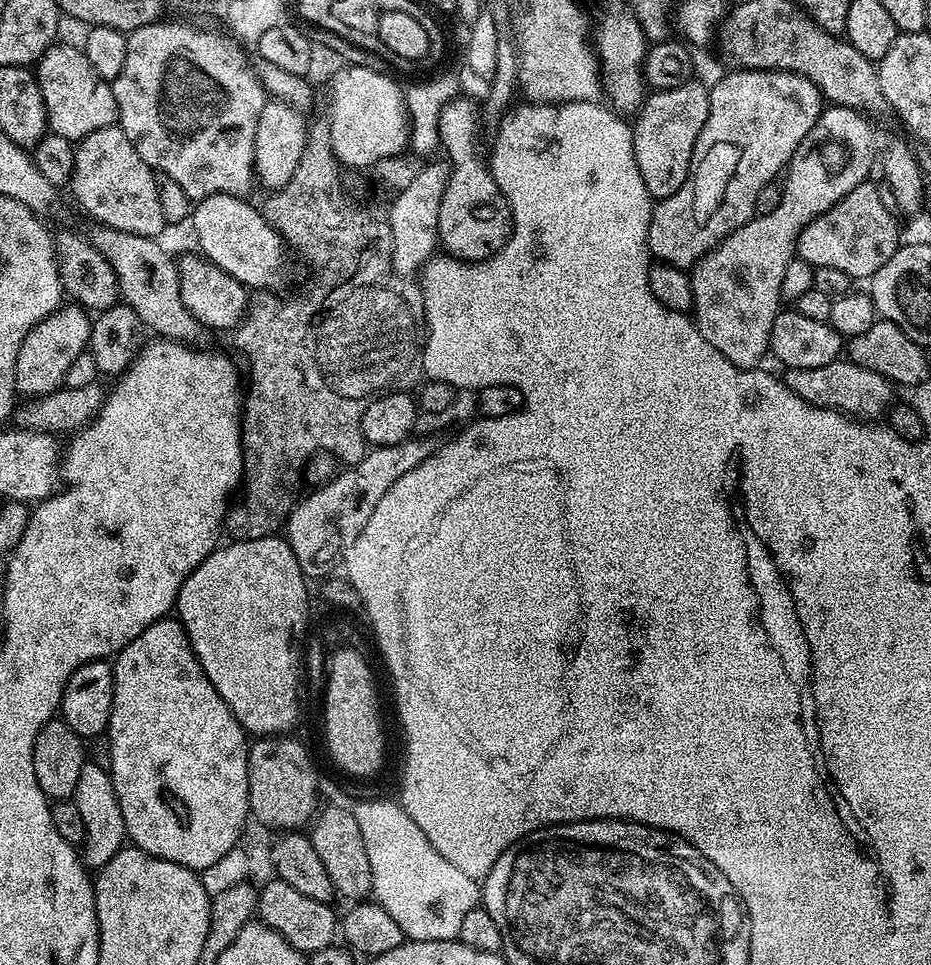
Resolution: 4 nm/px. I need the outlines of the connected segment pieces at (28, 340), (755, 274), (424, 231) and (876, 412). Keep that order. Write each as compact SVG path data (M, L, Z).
M61 306L54 314L38 322L22 342L16 359L16 390L21 397L45 396L65 387L66 370L70 370L74 358L88 348L92 333L89 313L79 306L68 307Z
M831 105L823 109L814 130L807 136L800 150L792 156L786 170L786 182L782 184L778 210L767 215L757 215L748 220L738 230L734 230L724 241L707 252L691 269L693 302L696 329L721 352L734 366L756 368L771 349L770 334L773 332L774 318L781 309L781 286L786 268L796 256L797 239L802 230L817 217L832 209L842 198L858 185L869 179L874 164L874 132L871 121L855 108Z
M445 159L425 163L409 186L391 201L388 221L393 237L392 267L402 276L415 275L437 249L438 210L451 173L451 165Z
M837 358L826 366L813 368L789 368L782 376L784 385L806 402L819 408L833 408L853 418L880 418L891 409L894 403L894 385L882 374L866 370L847 358Z

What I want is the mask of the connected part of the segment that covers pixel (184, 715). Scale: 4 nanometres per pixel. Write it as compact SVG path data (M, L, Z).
M179 619L155 620L145 632L138 634L138 638L134 638L134 642L127 644L115 657L112 677L114 678L114 698L106 741L108 740L108 756L112 759L112 764L110 763L112 785L114 794L118 794L118 806L122 806L122 822L127 839L135 847L146 850L146 854L166 858L166 862L178 862L178 866L186 866L193 870L203 870L206 866L214 866L214 862L218 862L222 854L226 854L231 848L241 843L240 835L244 832L244 823L249 823L250 820L248 811L249 737L243 726L234 718L230 706L226 706L218 690L214 690L210 678L206 678Z

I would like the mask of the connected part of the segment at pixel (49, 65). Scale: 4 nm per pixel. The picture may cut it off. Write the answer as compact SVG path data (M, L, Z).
M59 42L53 43L52 47L44 51L43 56L40 57L35 65L34 75L36 85L42 90L42 102L46 106L48 127L51 135L79 142L90 134L94 134L94 130L110 128L117 123L118 106L112 93L111 83L103 80L98 74L98 70L94 70L94 66L90 66L90 58L86 58L84 50L74 49Z

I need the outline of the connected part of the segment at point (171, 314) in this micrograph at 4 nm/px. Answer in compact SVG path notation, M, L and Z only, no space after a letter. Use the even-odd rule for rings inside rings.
M103 226L95 230L96 248L104 255L106 262L110 262L123 303L131 306L134 314L138 314L141 325L165 340L195 345L195 340L200 335L205 335L206 329L189 314L186 306L182 306L178 264L175 259L172 261L171 254L159 244L161 241L150 236L119 232Z

